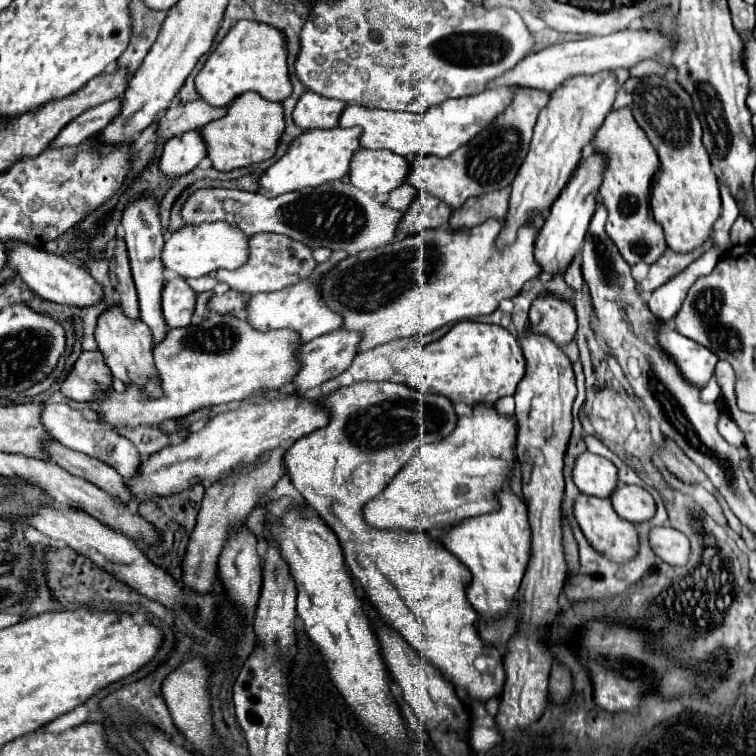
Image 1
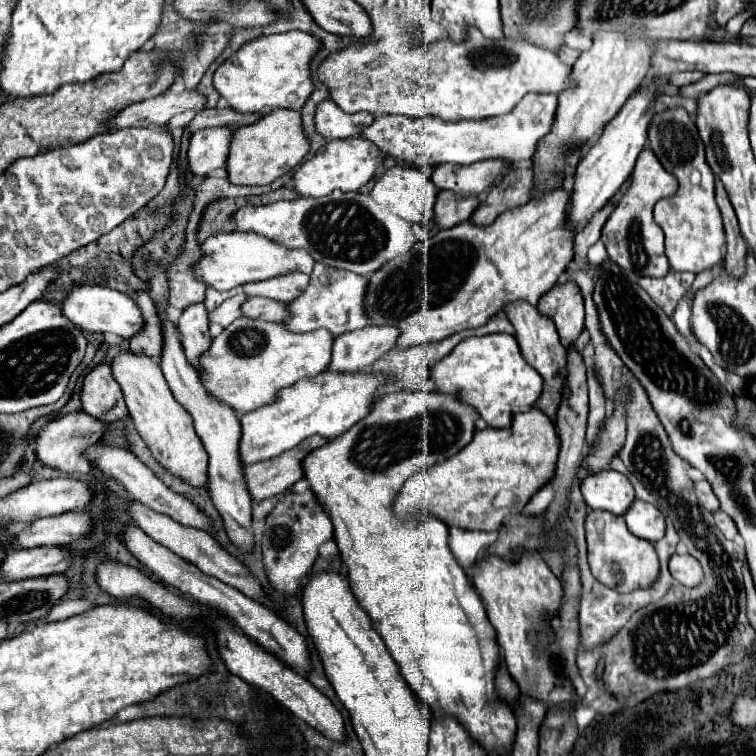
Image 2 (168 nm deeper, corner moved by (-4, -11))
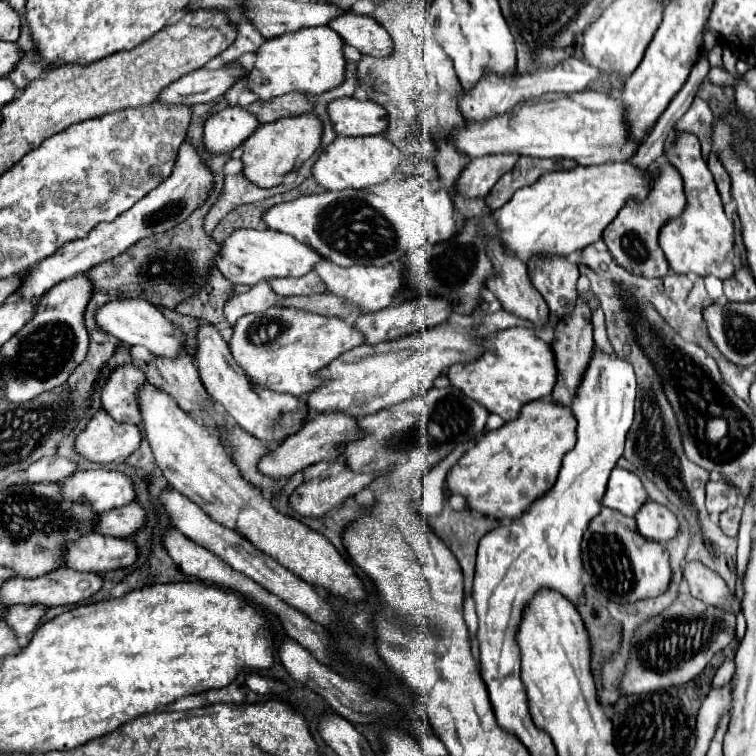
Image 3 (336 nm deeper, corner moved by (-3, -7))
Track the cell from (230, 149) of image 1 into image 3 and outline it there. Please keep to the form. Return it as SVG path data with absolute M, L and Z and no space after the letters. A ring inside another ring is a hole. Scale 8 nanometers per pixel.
M314 113L296 115L296 117L282 117L278 121L258 125L258 129L242 143L242 175L258 187L274 187L284 181L284 175L290 173L294 167L298 169L300 163L310 159L320 145L322 125Z

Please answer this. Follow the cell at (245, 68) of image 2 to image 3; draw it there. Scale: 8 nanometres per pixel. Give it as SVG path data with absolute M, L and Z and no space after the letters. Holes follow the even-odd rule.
M302 27L300 31L284 33L276 39L266 39L258 49L258 63L246 75L246 87L258 95L260 101L268 101L292 91L304 95L320 95L338 87L344 81L344 53L342 39L330 27Z

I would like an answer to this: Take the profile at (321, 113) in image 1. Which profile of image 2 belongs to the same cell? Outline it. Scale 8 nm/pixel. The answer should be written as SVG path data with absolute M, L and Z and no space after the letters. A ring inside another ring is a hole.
M331 99L323 101L315 113L315 127L325 139L345 139L357 137L365 127L375 121L371 113L345 113Z

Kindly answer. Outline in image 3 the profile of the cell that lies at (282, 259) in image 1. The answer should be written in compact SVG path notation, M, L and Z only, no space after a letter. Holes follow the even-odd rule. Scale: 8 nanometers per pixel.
M312 271L304 277L288 277L288 279L270 279L268 285L272 291L280 297L286 295L312 295L312 293L324 293L324 285L318 279L318 275Z

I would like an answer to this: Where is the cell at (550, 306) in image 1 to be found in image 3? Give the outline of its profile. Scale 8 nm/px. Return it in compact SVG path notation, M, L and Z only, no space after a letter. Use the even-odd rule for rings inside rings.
M550 257L550 259L538 259L530 273L532 285L540 291L544 301L550 307L550 313L556 319L562 319L564 315L570 315L578 301L578 265L562 259L562 257Z

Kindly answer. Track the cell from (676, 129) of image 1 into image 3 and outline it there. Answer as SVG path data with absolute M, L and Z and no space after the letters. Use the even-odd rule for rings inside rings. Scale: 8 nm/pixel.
M678 133L674 143L664 151L664 157L680 171L684 179L686 207L684 211L670 219L660 229L660 249L664 251L670 269L674 273L696 273L700 277L716 275L718 279L728 279L734 273L734 225L728 221L720 195L716 191L712 173L700 153L700 141L692 133Z

